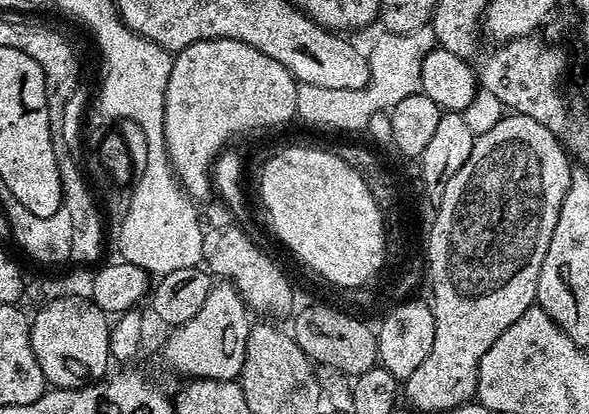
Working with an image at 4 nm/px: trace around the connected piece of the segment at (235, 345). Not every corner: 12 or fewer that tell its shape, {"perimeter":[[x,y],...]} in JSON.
{"perimeter":[[219,282],[192,321],[169,332],[182,377],[237,380],[251,312]]}

